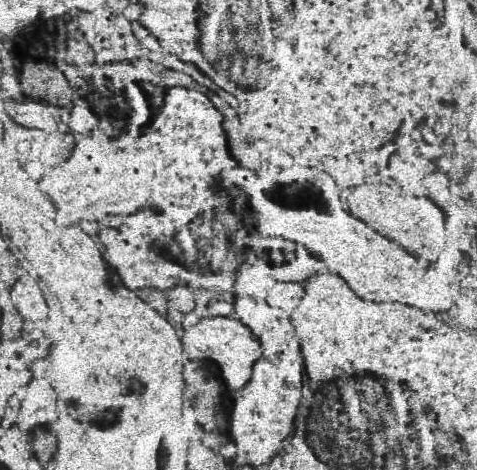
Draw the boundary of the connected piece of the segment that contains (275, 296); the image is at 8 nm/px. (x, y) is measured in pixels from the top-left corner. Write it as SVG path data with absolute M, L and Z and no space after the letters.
M277 282L269 292L269 302L281 310L293 310L301 300L303 290L305 288L295 282Z

